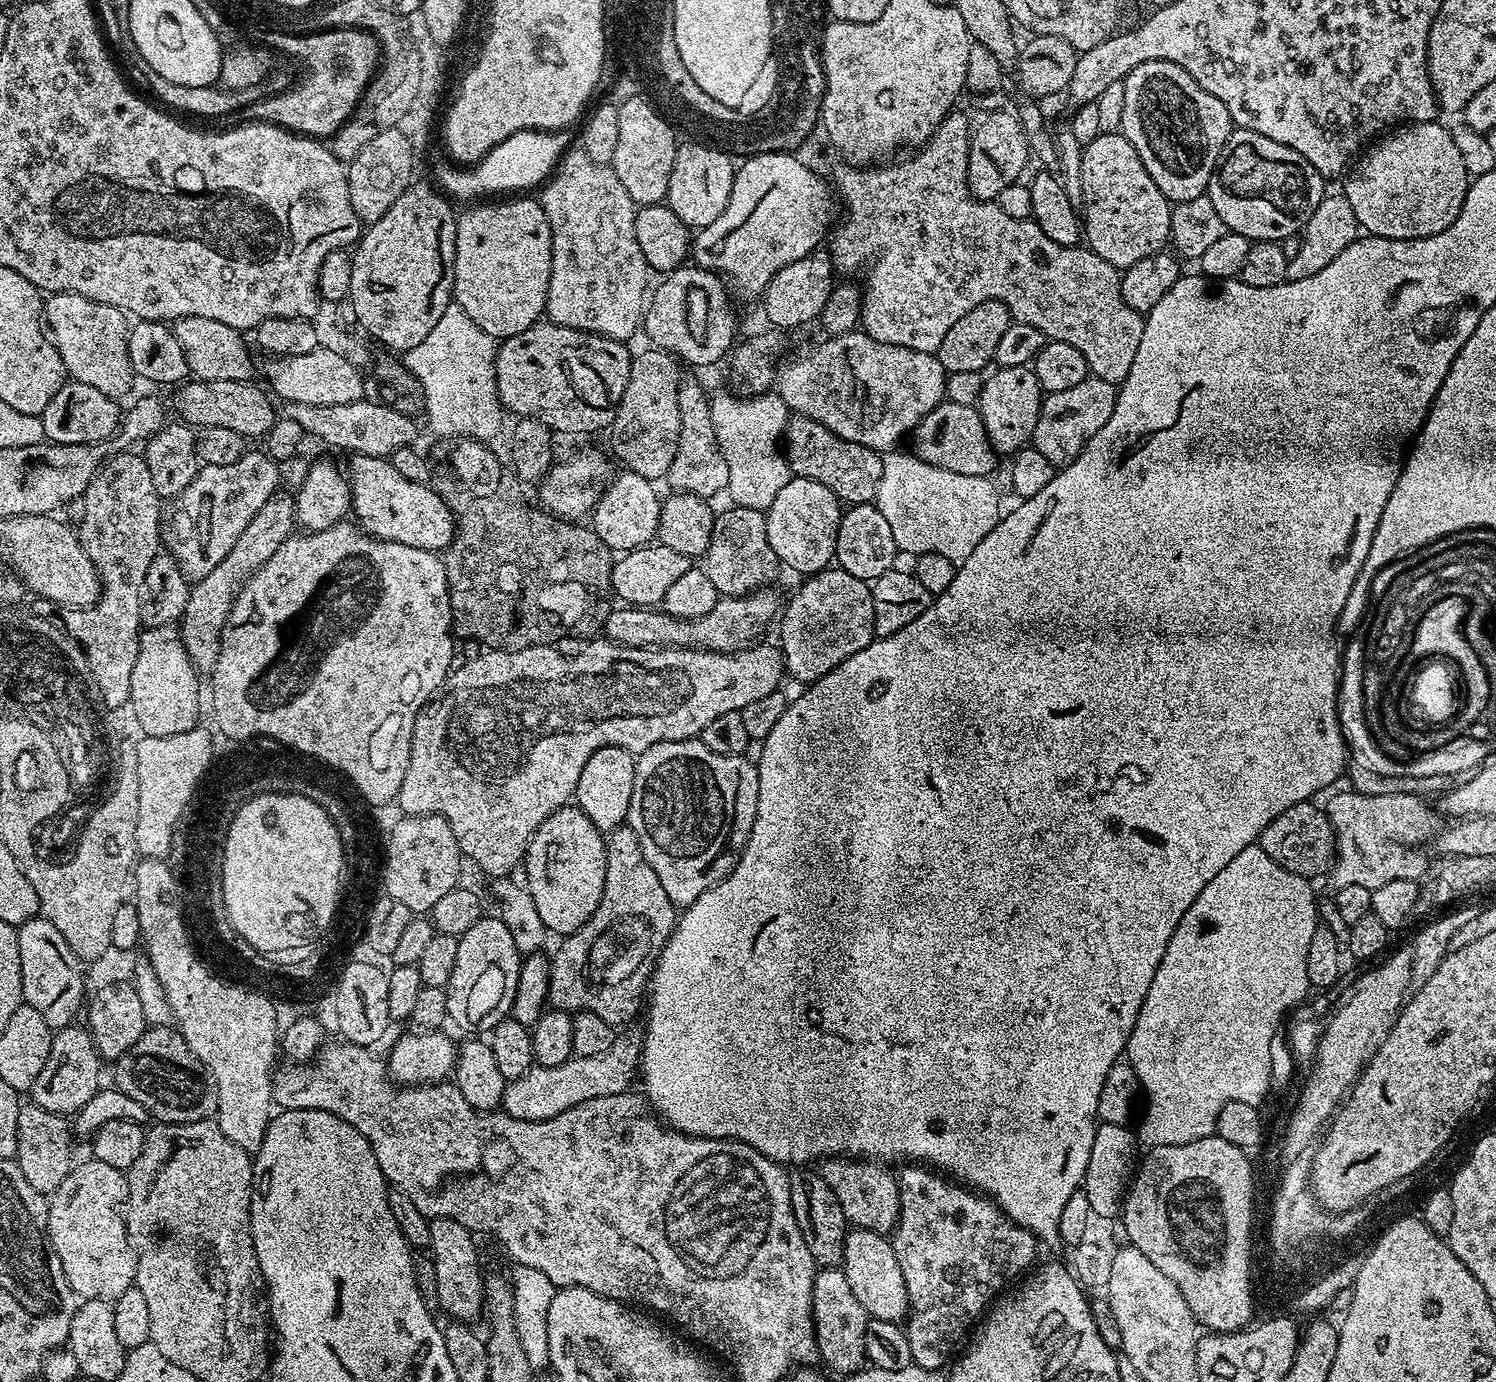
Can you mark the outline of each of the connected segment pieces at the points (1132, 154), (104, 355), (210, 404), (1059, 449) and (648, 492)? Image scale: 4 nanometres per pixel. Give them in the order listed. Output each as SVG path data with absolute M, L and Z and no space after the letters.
M1101 132L1094 142L1083 145L1081 154L1082 191L1085 194L1085 206L1082 211L1082 236L1087 247L1092 249L1098 258L1106 258L1110 266L1121 270L1150 258L1155 252L1165 251L1172 234L1173 205L1154 186L1154 178L1146 174L1138 150L1120 132Z
M58 292L47 297L42 320L62 358L65 373L71 379L86 382L86 386L94 386L94 390L102 390L112 400L123 401L134 381L128 354L129 317L119 308L82 298L82 294Z
M189 379L175 389L175 392L177 391L176 412L180 415L177 417L183 423L196 428L226 426L229 430L238 430L238 434L242 434L245 438L267 437L272 423L278 418L278 408L272 405L273 397L263 387L261 388L256 385L256 382L247 380L214 382Z
M1089 375L1078 386L1070 386L1070 390L1049 392L1041 399L1038 422L1034 426L1031 447L1038 450L1053 466L1069 464L1088 445L1090 438L1110 422L1110 414L1114 414L1117 385Z
M627 470L621 473L621 476L611 477L600 501L590 513L592 531L598 534L598 538L602 538L602 542L606 542L606 546L614 554L633 552L636 548L651 545L656 540L662 503L661 493L656 493L657 485L653 481L642 478L642 474Z

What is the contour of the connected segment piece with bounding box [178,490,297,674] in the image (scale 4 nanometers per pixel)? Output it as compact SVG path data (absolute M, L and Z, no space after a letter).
M278 490L270 494L270 498L266 498L262 510L258 510L258 514L250 518L246 530L238 534L238 542L230 546L230 554L226 554L226 558L218 562L218 566L214 566L210 574L206 574L206 578L191 585L186 610L178 621L178 627L186 646L186 654L197 673L211 673L214 662L218 660L222 634L240 587L274 556L274 550L278 550L278 546L282 546L282 542L288 540L297 527L296 497L291 491L284 491Z

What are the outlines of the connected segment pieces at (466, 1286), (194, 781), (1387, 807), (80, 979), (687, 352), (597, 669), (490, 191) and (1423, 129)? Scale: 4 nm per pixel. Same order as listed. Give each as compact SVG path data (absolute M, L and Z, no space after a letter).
M450 1218L429 1219L430 1238L432 1247L430 1249L430 1263L434 1266L434 1273L437 1275L439 1311L445 1312L448 1318L456 1322L476 1322L481 1319L484 1307L484 1278L485 1273L480 1272L480 1256L476 1253L474 1233L469 1228L462 1226L462 1222L454 1222Z
M197 726L189 732L169 736L141 735L135 741L138 758L138 826L136 850L149 860L164 860L167 828L176 827L186 816L188 803L212 760L212 740Z
M1333 791L1326 803L1328 820L1336 835L1336 862L1330 873L1333 885L1336 888L1366 886L1374 889L1386 886L1386 882L1398 882L1398 878L1419 881L1427 877L1430 872L1428 856L1416 847L1428 839L1429 843L1440 832L1441 813L1436 813L1423 796L1347 791Z
M43 918L28 920L18 928L18 954L22 962L23 1003L34 1006L34 1010L38 1010L38 1014L42 1014L46 1026L50 1026L53 1030L69 1027L75 1021L72 1019L79 1012L81 1015L86 992L84 996L84 976L80 973L82 961L73 954L70 946L66 946L66 938L62 938L62 933L54 927L54 922Z
M699 266L688 267L675 268L661 279L664 281L657 288L655 285L651 289L650 299L644 310L642 332L652 339L649 341L655 347L675 354L685 365L708 368L723 358L724 351L726 356L733 347L736 312L732 309L733 297L725 277Z
M599 638L600 640L592 640L585 646L581 652L576 652L573 656L568 656L564 660L562 653L556 649L556 646L549 646L544 642L537 642L531 646L521 646L515 652L505 652L503 650L484 650L481 651L478 658L473 660L465 659L464 665L460 669L449 671L448 677L444 680L444 685L439 692L428 701L422 711L418 714L418 718L414 722L414 734L412 735L412 745L410 746L410 766L406 766L406 778L402 778L402 786L398 797L398 805L400 804L400 812L405 816L444 816L446 822L450 822L450 830L454 830L454 838L458 842L461 853L470 858L474 858L474 862L478 862L478 866L482 866L482 870L486 870L486 874L490 878L504 878L507 872L512 872L521 867L524 854L528 851L528 843L531 842L532 836L538 830L538 826L552 812L565 807L575 797L576 787L578 786L578 778L582 778L582 766L586 766L586 762L590 762L592 755L600 748L621 748L633 754L639 754L650 750L650 746L654 746L658 742L665 740L666 742L674 742L675 740L690 740L699 737L700 731L706 726L710 726L710 722L714 722L714 718L722 718L722 714L727 712L741 712L746 706L750 706L750 702L755 702L758 698L766 698L766 694L777 691L781 687L780 679L785 679L786 669L784 666L784 653L780 651L775 643L764 644L765 642L757 642L751 646L737 648L735 650L725 650L722 652L713 652L711 648L698 648L695 646L657 646L654 648L633 648L631 644L615 644L614 641L607 638Z
M539 128L522 130L518 134L510 134L506 142L498 142L498 146L494 146L494 150L490 150L477 164L454 166L451 159L443 158L444 160L438 161L433 166L431 179L435 187L456 202L459 200L476 202L481 198L495 197L497 194L520 194L523 193L520 192L523 188L534 187L535 189L543 185L555 172L561 158L565 152L569 151L573 143L570 133L571 131L568 130L541 130Z
M1436 120L1413 121L1385 133L1361 153L1345 178L1342 194L1353 207L1361 229L1371 236L1395 240L1417 240L1446 230L1461 212L1470 183L1462 154L1454 143L1451 131Z

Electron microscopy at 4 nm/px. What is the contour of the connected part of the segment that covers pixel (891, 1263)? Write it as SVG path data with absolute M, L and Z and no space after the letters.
M852 1228L844 1237L844 1259L842 1271L854 1298L862 1302L873 1320L903 1321L908 1315L906 1278L902 1278L902 1266L898 1266L898 1254L894 1254L891 1239L883 1232Z

